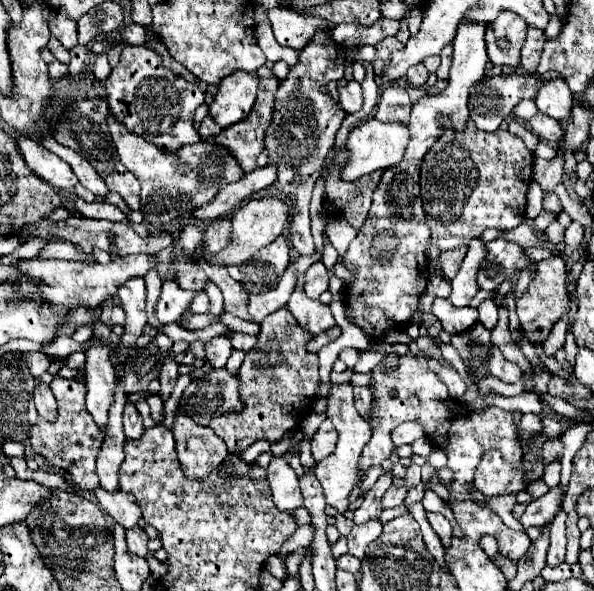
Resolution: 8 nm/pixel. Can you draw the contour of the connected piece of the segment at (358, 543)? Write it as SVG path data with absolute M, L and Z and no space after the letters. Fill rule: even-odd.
M371 520L371 522L363 524L363 526L353 526L351 534L347 536L351 554L361 560L361 558L365 556L365 548L381 534L381 528L383 528L383 526L381 526L379 520Z

